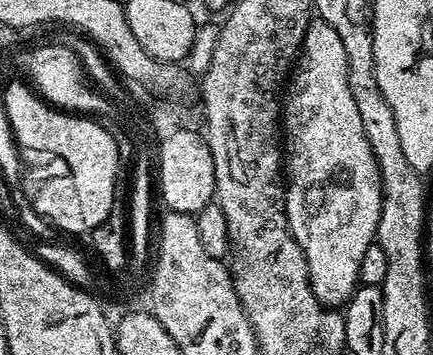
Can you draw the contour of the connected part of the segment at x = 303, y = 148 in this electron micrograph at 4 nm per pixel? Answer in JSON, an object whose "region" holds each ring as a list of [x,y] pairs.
{"region":[[[323,19],[310,20],[288,91],[291,95],[284,99],[286,220],[306,258],[312,293],[325,306],[338,309],[359,286],[360,261],[378,234],[382,182],[348,89],[344,44]]]}

